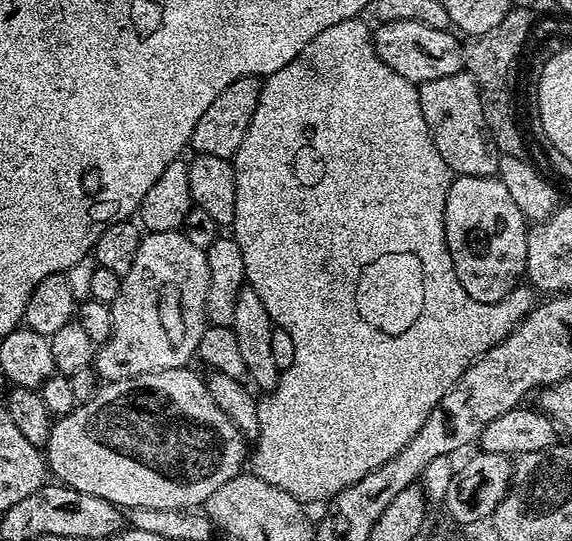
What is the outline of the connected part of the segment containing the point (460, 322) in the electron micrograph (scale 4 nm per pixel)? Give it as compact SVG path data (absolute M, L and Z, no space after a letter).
M357 17L338 21L338 25L330 25L330 29L322 29L322 33L318 33L318 37L314 37L314 41L310 41L310 45L306 45L306 49L302 49L302 53L298 53L298 57L294 57L294 61L290 61L290 65L282 65L282 69L278 69L278 73L267 76L261 82L258 109L254 109L254 117L242 137L242 145L238 145L234 156L236 196L234 197L234 221L230 225L230 235L231 238L235 239L238 249L242 249L242 265L244 266L247 286L252 287L254 293L258 293L262 305L266 305L266 313L270 313L273 324L286 329L286 333L290 333L290 337L294 340L294 361L290 364L290 369L280 373L280 379L271 393L264 393L259 396L258 429L260 432L254 440L256 452L253 455L251 452L250 455L250 471L262 481L266 481L270 485L278 485L278 489L286 489L286 493L290 493L305 505L320 502L323 504L325 501L333 499L342 489L362 481L362 477L366 477L366 473L386 465L386 461L390 461L390 457L399 453L414 437L414 433L418 433L418 429L422 429L422 425L426 421L426 417L430 417L434 405L438 405L438 401L442 401L442 397L458 382L462 373L466 373L468 366L480 359L490 349L494 349L494 345L498 345L500 340L505 339L532 312L533 307L538 302L533 288L528 285L518 285L506 297L502 297L502 301L494 301L493 303L474 301L470 297L470 293L466 293L466 289L462 289L462 281L458 281L458 273L454 273L454 265L446 245L444 219L436 219L436 211L428 211L428 142L432 138L428 132L426 117L422 117L422 105L420 104L417 84L406 81L406 77L398 77L398 73L394 73L394 69L390 69L390 65L383 63L378 57L376 46L372 43L373 28L371 26L368 28L363 23L364 21L363 18Z

